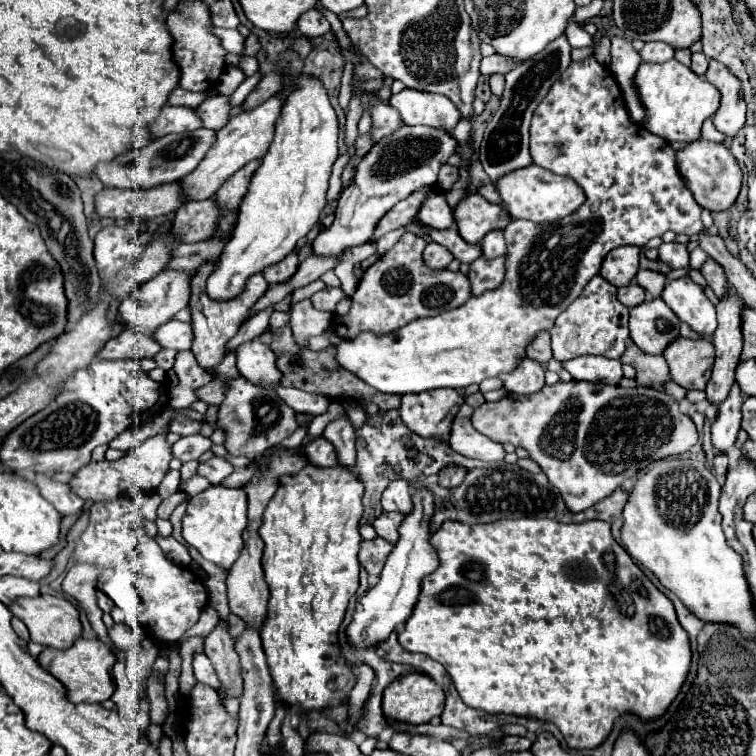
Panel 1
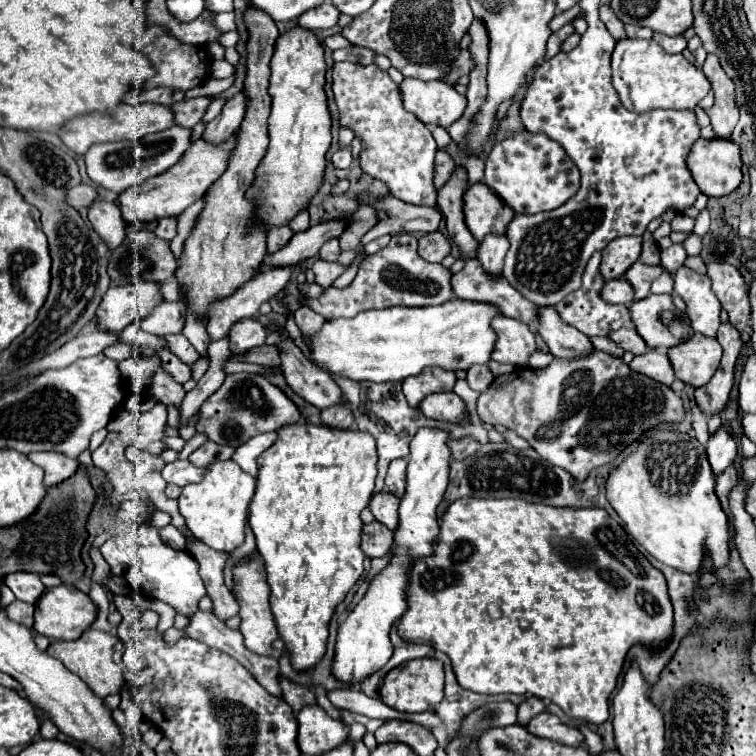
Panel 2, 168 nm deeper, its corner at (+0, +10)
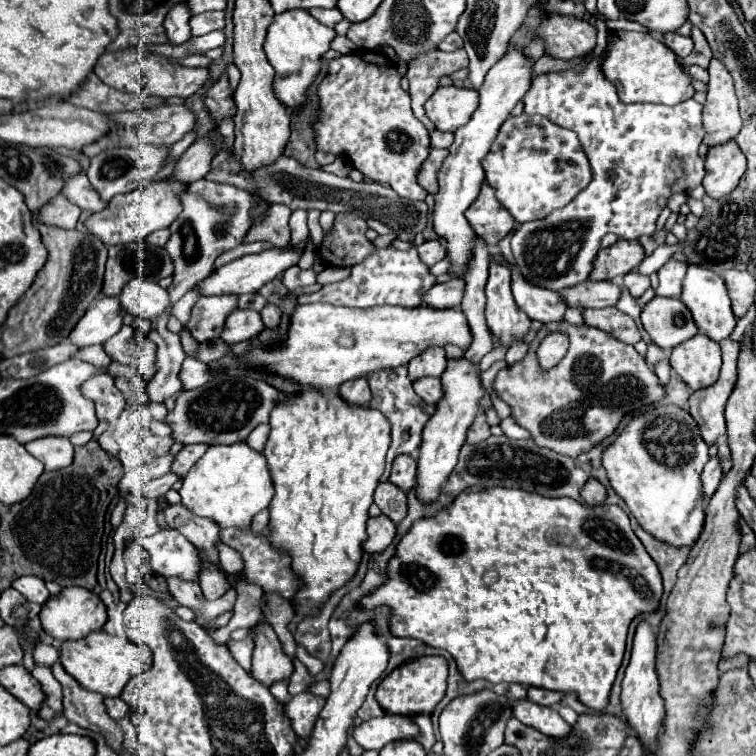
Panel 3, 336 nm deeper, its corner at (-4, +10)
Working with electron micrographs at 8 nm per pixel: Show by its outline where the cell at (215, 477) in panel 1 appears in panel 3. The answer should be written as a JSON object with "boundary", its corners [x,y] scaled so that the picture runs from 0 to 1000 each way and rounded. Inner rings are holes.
{"boundary":[[[250,587],[250,590],[245,590],[231,603],[231,611],[229,611],[226,622],[237,630],[245,630],[253,622],[253,616],[269,603],[269,598],[274,598],[274,593],[276,593],[276,587]]]}

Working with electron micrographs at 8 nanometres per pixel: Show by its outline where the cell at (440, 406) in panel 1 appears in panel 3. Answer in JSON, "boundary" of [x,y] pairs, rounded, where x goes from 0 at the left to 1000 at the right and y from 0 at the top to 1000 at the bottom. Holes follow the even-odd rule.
{"boundary":[[[565,460],[560,468],[541,479],[541,503],[554,503],[560,497],[581,500],[591,487],[591,474],[586,460]]]}

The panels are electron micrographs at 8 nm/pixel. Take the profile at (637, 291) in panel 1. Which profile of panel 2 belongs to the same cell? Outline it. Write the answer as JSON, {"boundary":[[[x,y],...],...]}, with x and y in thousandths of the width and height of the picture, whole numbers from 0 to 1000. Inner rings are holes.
{"boundary":[[[824,368],[803,370],[795,381],[795,394],[806,402],[827,402],[829,405],[837,399],[837,381]]]}

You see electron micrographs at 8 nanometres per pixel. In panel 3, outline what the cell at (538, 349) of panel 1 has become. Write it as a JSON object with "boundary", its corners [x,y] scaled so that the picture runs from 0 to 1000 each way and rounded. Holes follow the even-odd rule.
{"boundary":[[[602,368],[602,370],[594,370],[594,373],[581,373],[565,386],[562,399],[570,407],[594,407],[594,405],[602,407],[602,405],[610,405],[612,381],[615,381],[615,373],[610,368]]]}

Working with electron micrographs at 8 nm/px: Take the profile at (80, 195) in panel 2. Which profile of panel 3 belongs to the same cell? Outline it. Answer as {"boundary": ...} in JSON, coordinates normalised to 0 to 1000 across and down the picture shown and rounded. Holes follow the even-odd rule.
{"boundary":[[[75,257],[67,267],[62,267],[62,270],[54,275],[52,288],[54,288],[60,296],[67,296],[67,299],[99,302],[102,291],[104,291],[104,283],[107,283],[107,275],[104,275],[104,272],[91,270],[91,265],[89,265],[83,257]]]}

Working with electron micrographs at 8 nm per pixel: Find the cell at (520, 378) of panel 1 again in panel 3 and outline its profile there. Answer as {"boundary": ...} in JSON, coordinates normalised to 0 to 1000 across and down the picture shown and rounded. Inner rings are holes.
{"boundary":[[[649,344],[642,389],[644,431],[663,458],[676,460],[681,450],[694,447],[702,434],[702,423],[689,413],[689,407],[681,407],[681,397],[676,392],[676,357],[668,349],[655,349],[655,344]]]}

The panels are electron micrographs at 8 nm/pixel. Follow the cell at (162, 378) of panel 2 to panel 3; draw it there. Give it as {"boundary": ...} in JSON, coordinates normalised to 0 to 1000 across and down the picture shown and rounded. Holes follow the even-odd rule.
{"boundary":[[[163,431],[149,447],[144,447],[139,452],[139,466],[157,481],[179,484],[189,495],[192,505],[200,505],[208,492],[208,484],[205,484],[208,458],[197,447],[187,458],[179,450],[179,437],[173,431]]]}

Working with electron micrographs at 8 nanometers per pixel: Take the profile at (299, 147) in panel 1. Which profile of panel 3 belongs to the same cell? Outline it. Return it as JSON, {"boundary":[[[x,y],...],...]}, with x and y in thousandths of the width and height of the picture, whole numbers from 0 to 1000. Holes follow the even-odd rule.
{"boundary":[[[382,13],[364,21],[364,29],[356,34],[351,53],[351,71],[356,85],[364,93],[361,122],[369,135],[382,143],[382,151],[401,146],[406,138],[406,124],[411,111],[425,95],[425,77],[435,66],[443,40],[422,32],[406,13]]]}

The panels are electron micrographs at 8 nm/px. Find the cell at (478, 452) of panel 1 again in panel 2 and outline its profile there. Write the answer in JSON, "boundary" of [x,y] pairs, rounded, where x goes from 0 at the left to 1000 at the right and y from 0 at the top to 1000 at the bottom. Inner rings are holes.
{"boundary":[[[575,519],[557,529],[554,542],[562,550],[578,553],[578,556],[591,556],[591,558],[604,558],[604,561],[618,558],[615,532],[602,519]]]}

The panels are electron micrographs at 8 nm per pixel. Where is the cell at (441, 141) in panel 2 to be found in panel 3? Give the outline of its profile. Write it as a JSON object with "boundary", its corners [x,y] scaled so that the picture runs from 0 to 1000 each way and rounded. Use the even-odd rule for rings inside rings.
{"boundary":[[[602,66],[602,69],[570,69],[549,82],[544,82],[538,93],[541,103],[541,124],[546,130],[546,151],[560,167],[570,175],[575,171],[575,164],[562,153],[560,138],[562,132],[581,116],[583,103],[597,101],[599,95],[618,90],[620,79],[615,66]]]}

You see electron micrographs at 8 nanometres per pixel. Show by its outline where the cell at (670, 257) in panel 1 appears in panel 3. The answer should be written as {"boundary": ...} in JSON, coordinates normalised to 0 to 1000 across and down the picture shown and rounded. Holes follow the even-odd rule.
{"boundary":[[[885,344],[869,362],[872,362],[872,381],[866,384],[869,392],[898,394],[901,392],[901,370],[906,365],[906,349],[898,344]]]}

